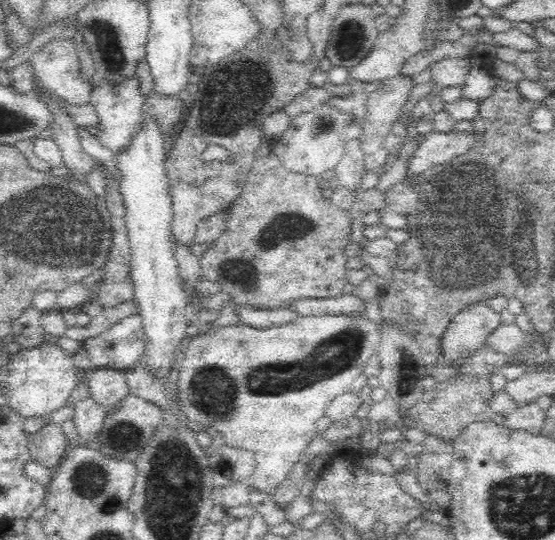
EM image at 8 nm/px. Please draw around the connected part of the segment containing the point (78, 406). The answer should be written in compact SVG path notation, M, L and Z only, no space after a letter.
M91 393L87 398L77 400L75 404L73 403L73 408L74 416L71 421L74 422L79 436L78 446L85 446L93 441L96 434L101 430L106 408L97 403Z

